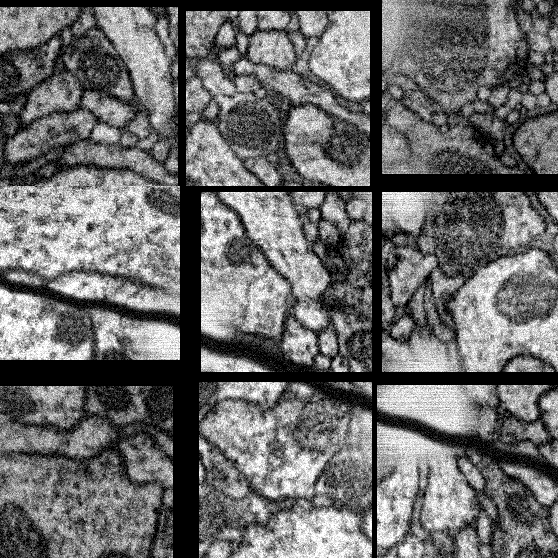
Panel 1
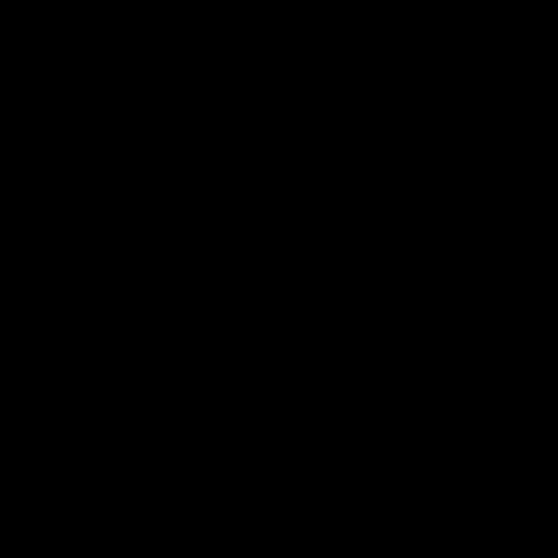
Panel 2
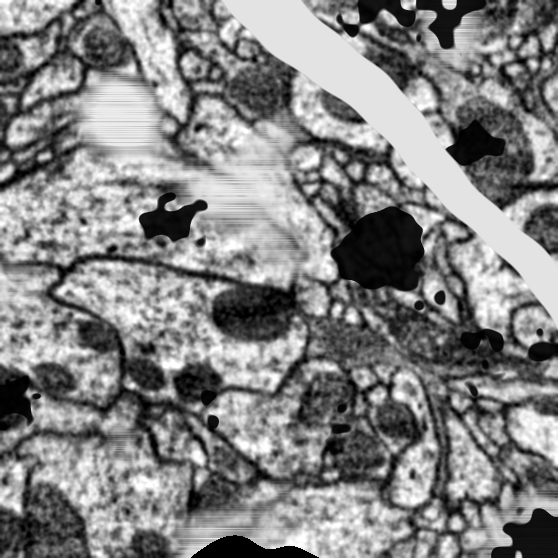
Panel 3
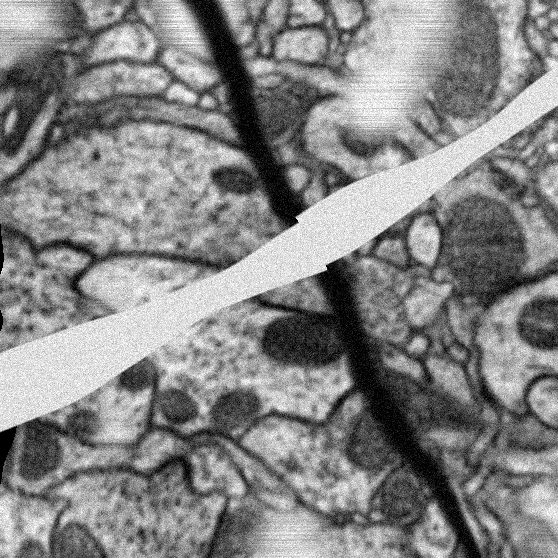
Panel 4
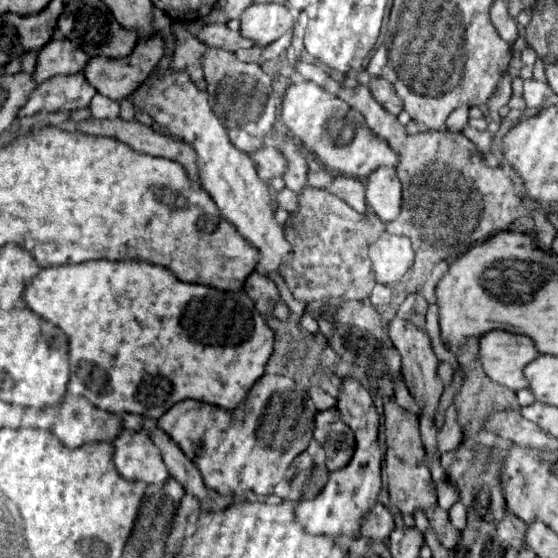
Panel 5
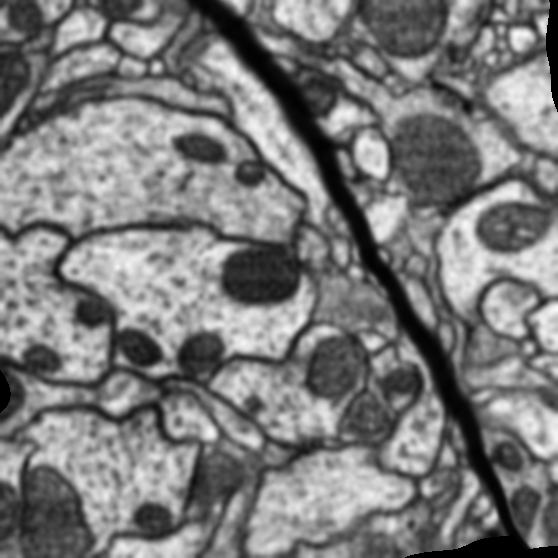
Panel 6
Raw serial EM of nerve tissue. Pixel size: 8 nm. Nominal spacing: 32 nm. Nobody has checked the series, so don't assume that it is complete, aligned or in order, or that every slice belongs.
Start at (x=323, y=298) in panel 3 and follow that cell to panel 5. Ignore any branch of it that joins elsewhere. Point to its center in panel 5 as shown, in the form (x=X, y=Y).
(x=262, y=290)

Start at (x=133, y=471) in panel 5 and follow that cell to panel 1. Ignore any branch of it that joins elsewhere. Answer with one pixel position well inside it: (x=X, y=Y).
(x=144, y=462)

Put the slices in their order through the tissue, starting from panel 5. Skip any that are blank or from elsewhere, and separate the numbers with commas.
5, 6, 4, 1, 3

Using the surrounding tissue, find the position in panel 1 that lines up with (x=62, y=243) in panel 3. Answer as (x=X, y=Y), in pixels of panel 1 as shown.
(x=50, y=250)

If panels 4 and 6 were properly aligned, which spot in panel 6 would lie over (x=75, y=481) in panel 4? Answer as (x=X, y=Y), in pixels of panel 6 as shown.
(x=40, y=422)

